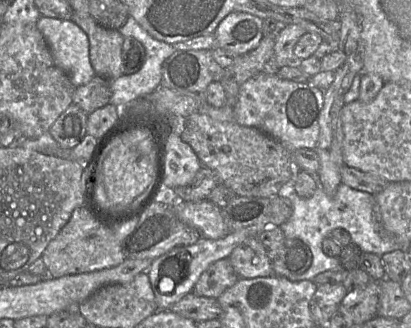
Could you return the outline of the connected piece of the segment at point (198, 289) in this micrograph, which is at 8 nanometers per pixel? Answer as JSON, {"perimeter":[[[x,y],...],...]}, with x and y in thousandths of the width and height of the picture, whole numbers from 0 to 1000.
{"perimeter":[[[543,787],[521,799],[491,832],[472,872],[470,890],[482,902],[528,912],[584,851],[560,790]]]}

